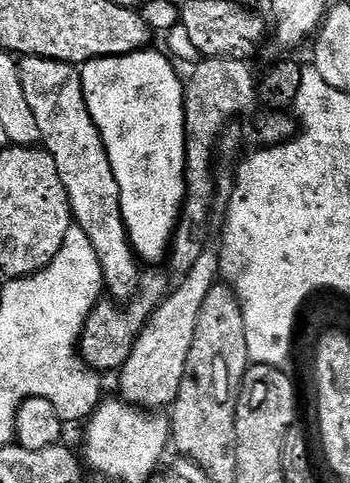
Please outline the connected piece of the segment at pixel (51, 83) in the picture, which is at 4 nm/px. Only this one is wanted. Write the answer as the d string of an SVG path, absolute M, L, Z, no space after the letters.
M34 58L28 64L30 66L27 64L21 66L23 93L27 95L27 104L31 104L31 112L35 112L43 149L49 153L51 160L55 160L55 168L59 168L59 180L63 180L63 188L67 188L74 223L79 228L83 228L83 232L87 232L87 240L91 240L91 248L95 248L95 256L99 256L105 281L104 289L108 297L113 300L132 299L137 291L139 260L133 253L127 228L123 224L119 184L115 184L115 172L111 172L111 160L107 160L107 152L103 148L99 128L95 128L91 120L91 112L87 108L81 73L76 65L68 62L51 62L44 58Z

